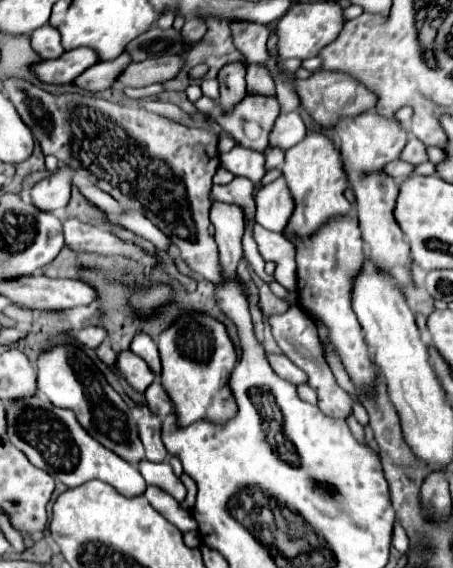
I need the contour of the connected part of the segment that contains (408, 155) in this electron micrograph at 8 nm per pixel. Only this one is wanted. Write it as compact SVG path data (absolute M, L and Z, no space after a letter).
M412 137L412 139L406 143L406 147L404 147L404 151L402 151L400 159L408 161L408 163L412 163L412 165L420 165L420 163L428 161L426 151L424 151L424 143L422 143L420 139Z

